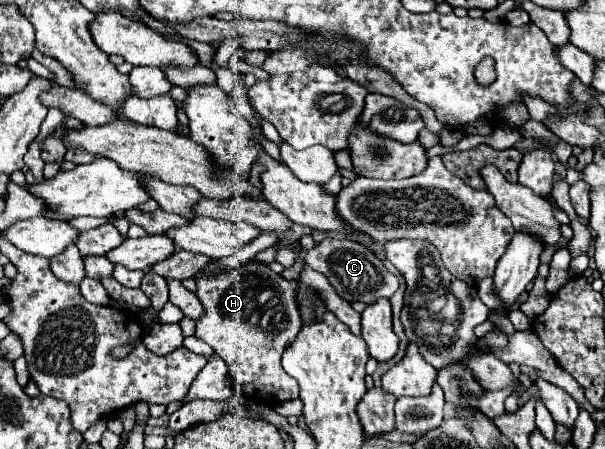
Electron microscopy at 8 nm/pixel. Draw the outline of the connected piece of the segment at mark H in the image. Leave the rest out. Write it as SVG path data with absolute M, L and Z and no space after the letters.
M211 260L205 266L205 272L199 272L195 278L197 290L195 296L203 304L203 316L197 320L195 336L207 342L229 366L229 372L237 384L237 388L245 394L245 398L253 402L267 402L267 404L281 404L285 400L299 398L297 382L283 370L281 354L285 348L295 340L297 332L301 330L301 312L297 308L297 282L283 278L281 274L273 272L269 264L257 264L257 260L245 262L241 268L231 272L217 272L217 264Z

